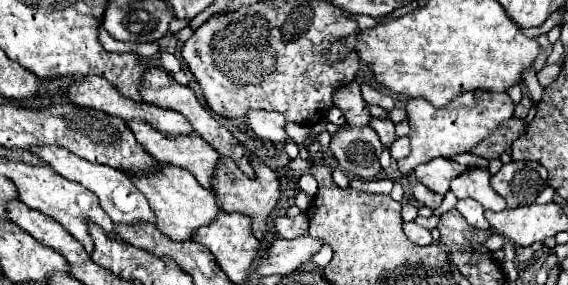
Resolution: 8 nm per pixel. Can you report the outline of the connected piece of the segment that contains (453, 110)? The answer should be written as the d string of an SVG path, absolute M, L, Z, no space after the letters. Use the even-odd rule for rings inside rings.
M475 91L469 95L461 95L461 99L449 103L447 107L435 109L427 99L411 99L407 105L407 119L411 125L411 153L405 159L399 159L399 171L403 175L411 173L417 165L429 163L435 157L451 159L455 155L471 151L477 143L489 137L503 121L513 117L513 101L505 93Z

